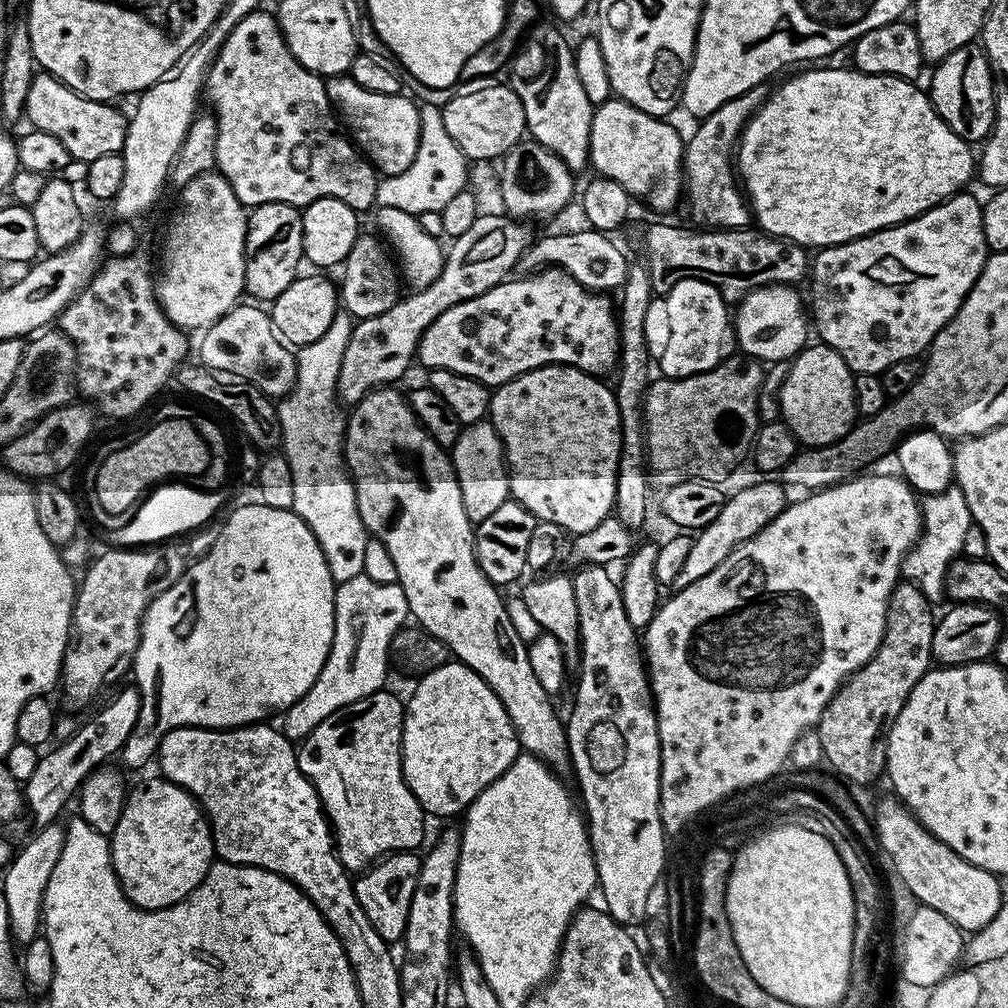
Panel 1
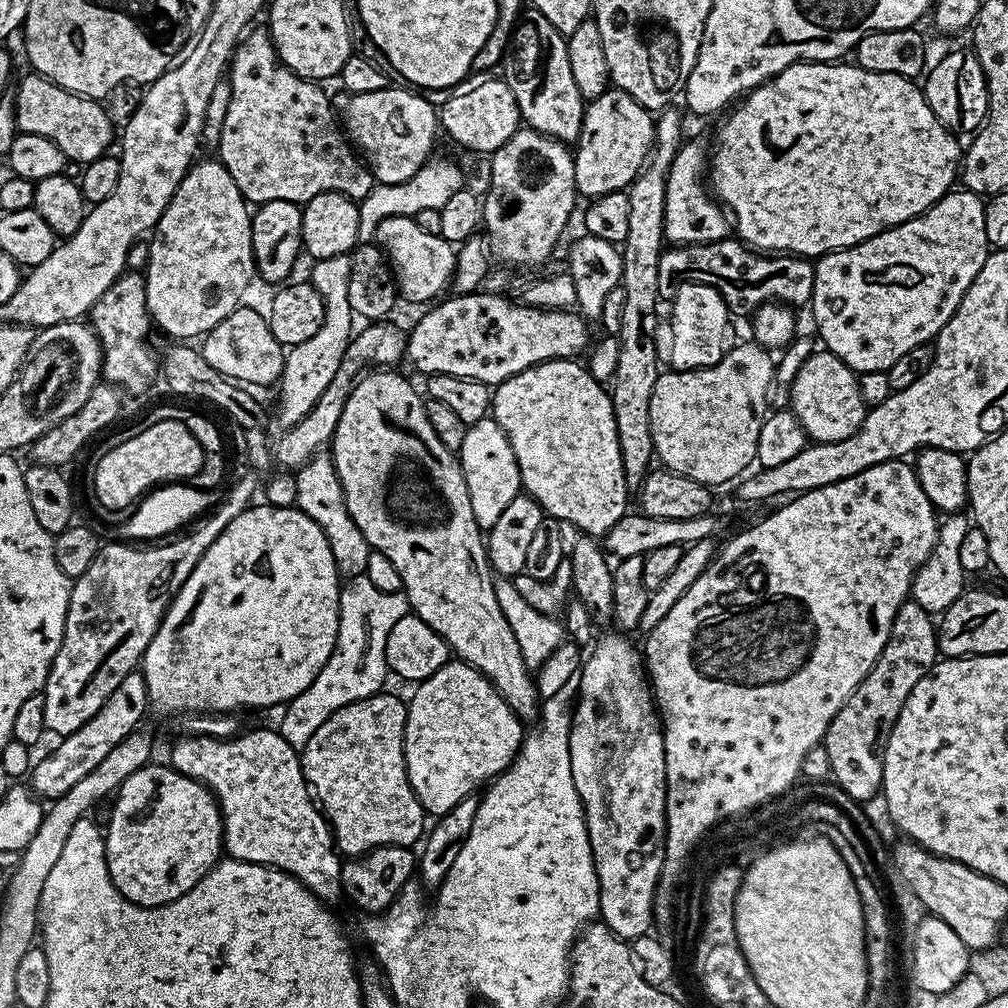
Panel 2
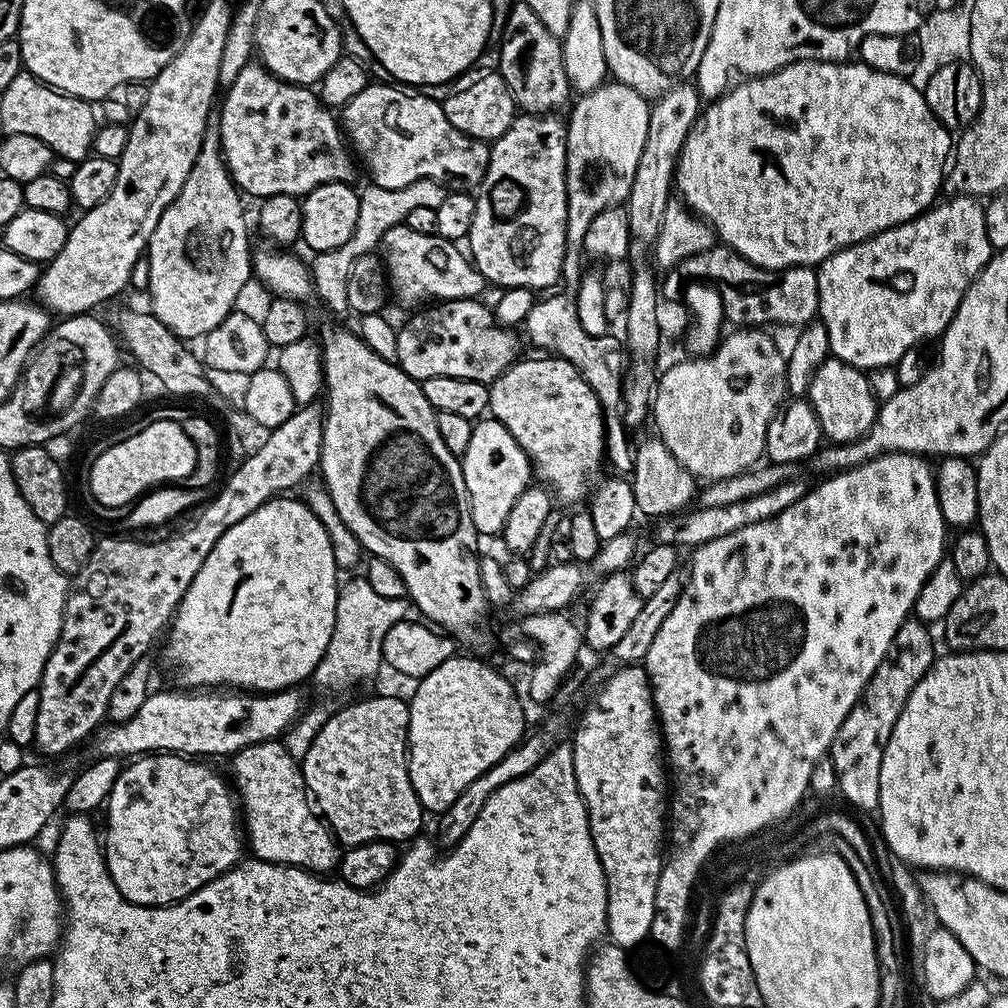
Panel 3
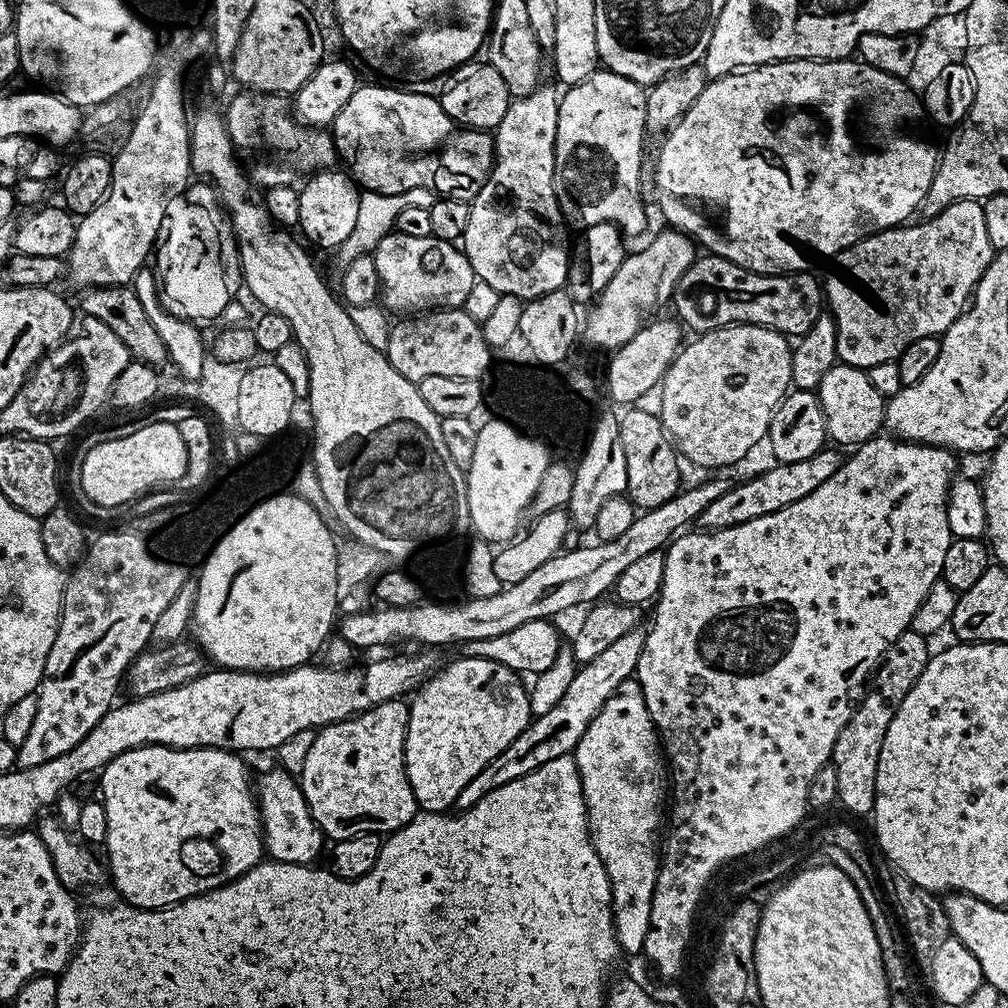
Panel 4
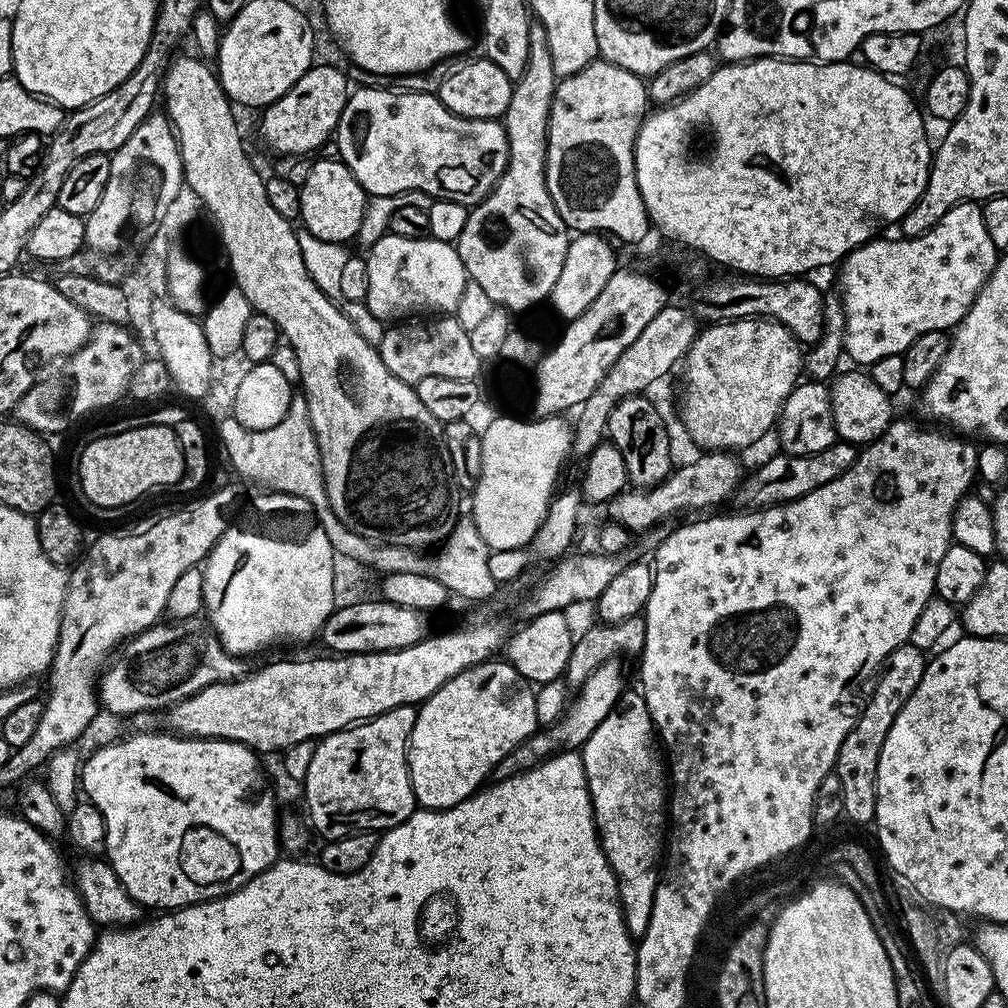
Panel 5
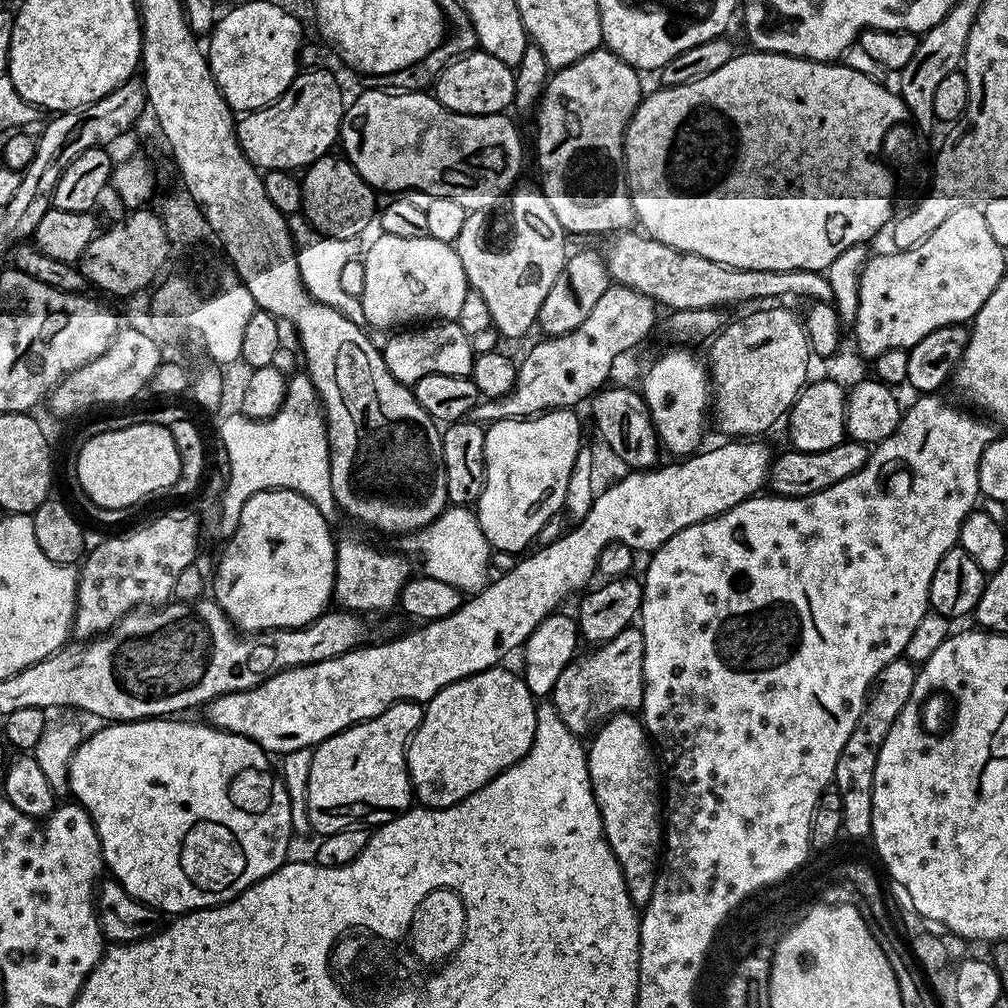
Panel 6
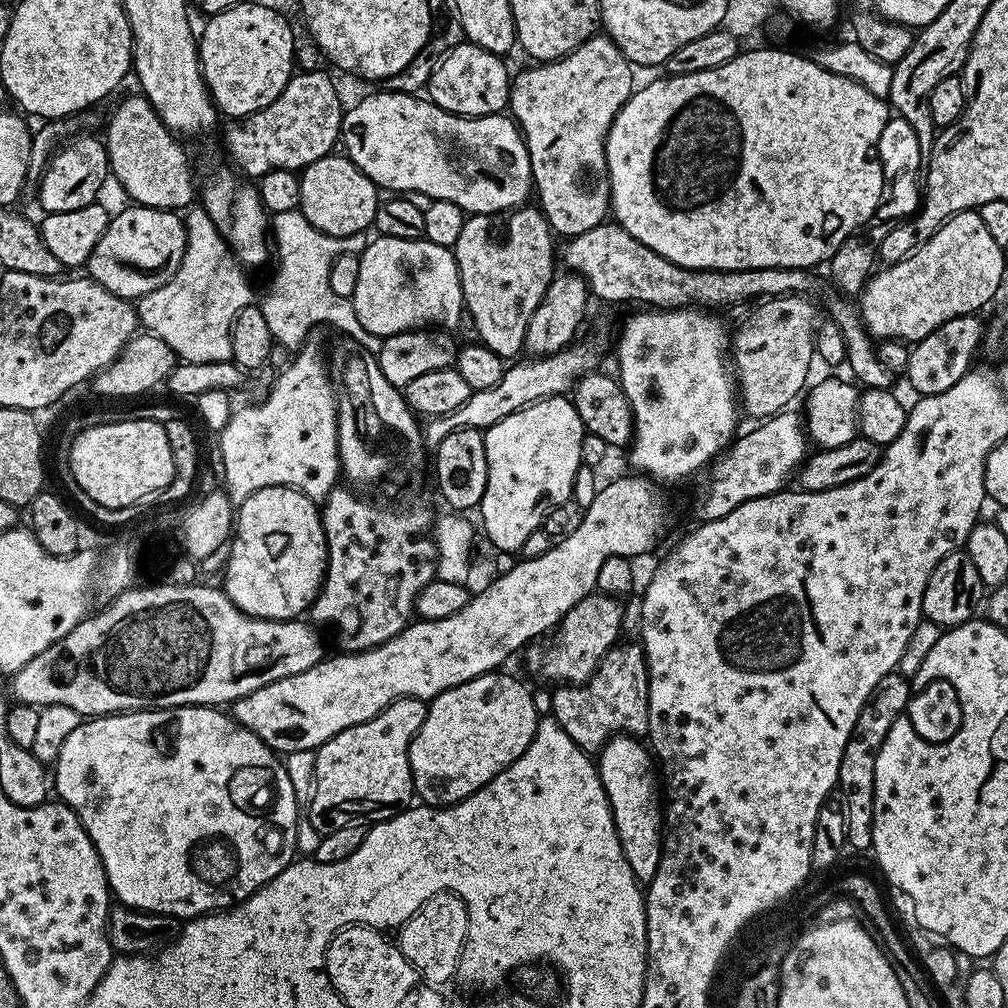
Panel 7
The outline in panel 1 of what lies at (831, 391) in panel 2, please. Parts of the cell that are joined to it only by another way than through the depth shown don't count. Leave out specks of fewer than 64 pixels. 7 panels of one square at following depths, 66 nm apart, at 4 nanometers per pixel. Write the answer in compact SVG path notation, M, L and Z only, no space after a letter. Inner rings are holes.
M809 343L789 363L789 372L780 390L780 416L783 423L787 424L801 445L810 448L835 444L852 431L858 416L852 369L827 344L815 343Z

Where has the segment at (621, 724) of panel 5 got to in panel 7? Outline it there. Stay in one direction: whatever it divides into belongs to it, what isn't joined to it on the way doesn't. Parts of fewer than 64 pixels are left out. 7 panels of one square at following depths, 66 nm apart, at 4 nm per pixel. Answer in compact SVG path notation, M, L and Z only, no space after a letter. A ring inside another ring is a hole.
M627 734L612 737L598 753L598 771L610 802L622 854L626 854L626 862L630 862L630 870L637 882L647 886L660 869L665 829L662 827L662 788L657 781L656 784L652 781L654 760L649 749L645 745L644 749L640 743L637 737Z

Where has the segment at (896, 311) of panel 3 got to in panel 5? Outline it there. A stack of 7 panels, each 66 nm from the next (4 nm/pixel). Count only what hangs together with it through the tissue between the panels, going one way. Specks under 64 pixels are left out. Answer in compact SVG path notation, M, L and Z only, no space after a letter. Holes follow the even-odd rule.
M976 202L956 204L933 228L926 230L920 236L899 238L900 240L880 239L884 238L873 238L869 240L868 243L861 244L859 248L856 248L844 257L838 268L838 271L840 271L840 287L838 287L838 292L840 296L843 297L845 310L843 351L846 353L847 359L852 359L853 362L856 363L853 365L856 366L871 366L874 362L878 362L878 358L901 355L910 345L912 345L914 338L918 338L922 334L955 329L956 325L964 319L964 315L967 314L968 307L975 302L976 296L980 292L980 288L988 281L990 273L996 268L998 259L998 249L994 246L994 242L990 242L990 234L986 234L983 207Z

